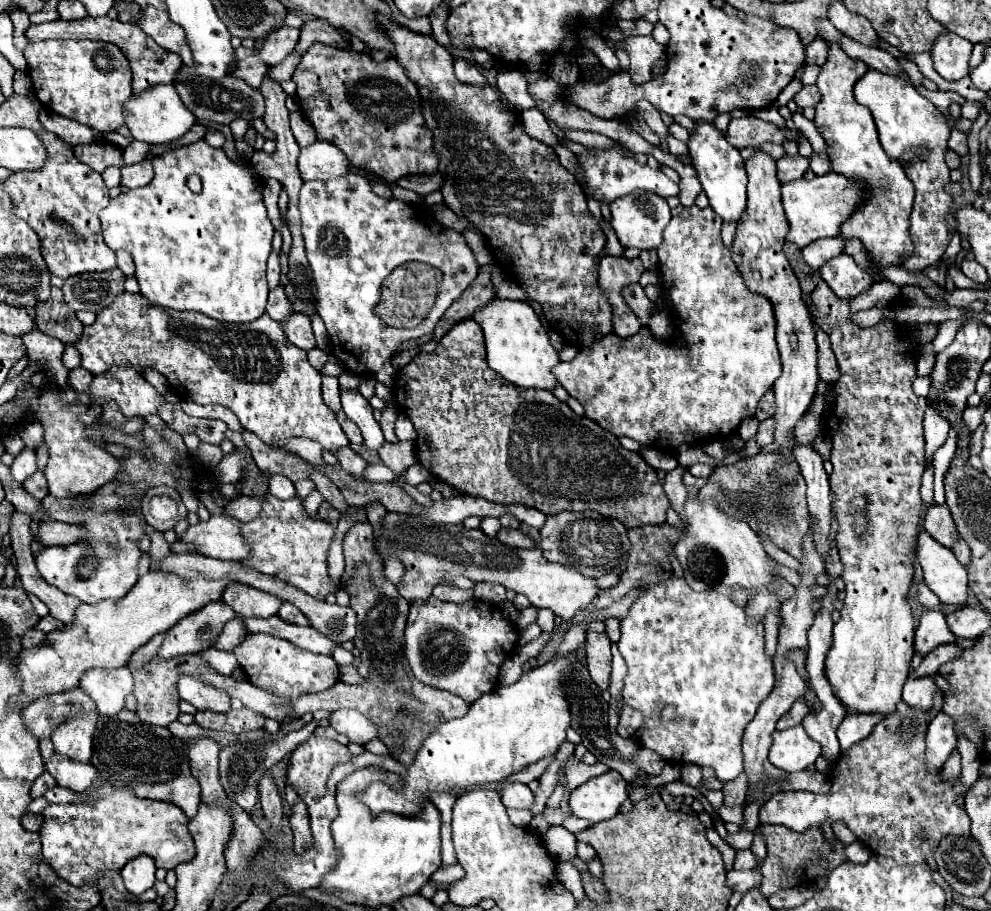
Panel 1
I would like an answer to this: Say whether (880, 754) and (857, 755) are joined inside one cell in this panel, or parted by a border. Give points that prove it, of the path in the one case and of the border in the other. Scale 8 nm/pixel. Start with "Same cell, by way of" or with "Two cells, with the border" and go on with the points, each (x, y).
Same cell, by way of (869, 762)

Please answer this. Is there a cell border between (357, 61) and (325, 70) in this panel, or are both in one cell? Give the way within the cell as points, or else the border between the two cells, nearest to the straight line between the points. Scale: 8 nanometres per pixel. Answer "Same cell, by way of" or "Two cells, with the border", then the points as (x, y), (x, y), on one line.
Same cell, by way of (341, 65)

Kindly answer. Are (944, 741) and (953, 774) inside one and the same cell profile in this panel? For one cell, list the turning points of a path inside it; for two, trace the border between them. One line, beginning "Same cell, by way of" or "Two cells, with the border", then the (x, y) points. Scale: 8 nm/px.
Two cells, with the border (941, 773), (941, 769), (944, 767), (946, 760), (948, 760), (948, 758), (952, 755), (953, 751), (957, 750)

